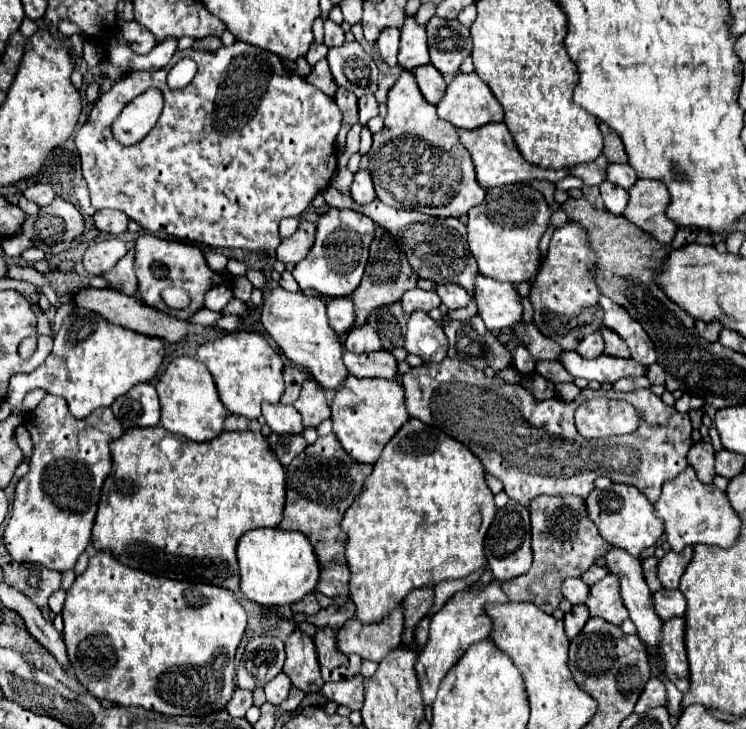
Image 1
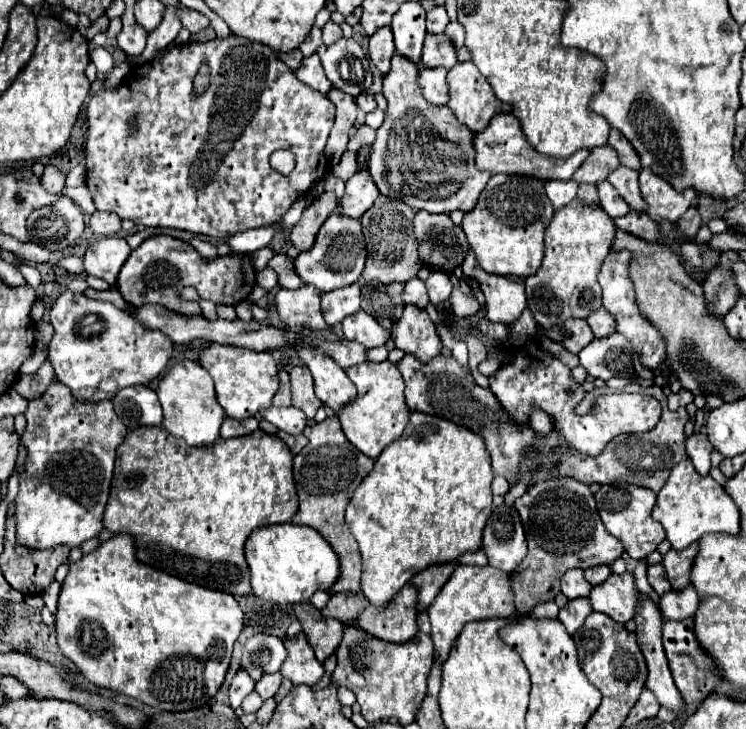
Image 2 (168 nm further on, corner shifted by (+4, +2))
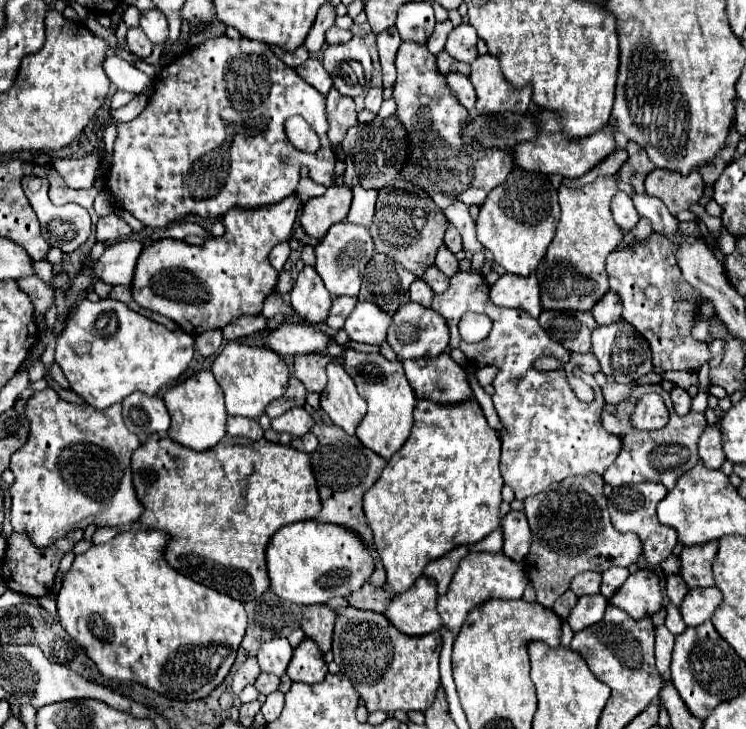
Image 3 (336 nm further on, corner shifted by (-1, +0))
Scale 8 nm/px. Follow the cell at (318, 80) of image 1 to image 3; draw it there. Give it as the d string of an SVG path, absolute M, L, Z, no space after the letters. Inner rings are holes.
M309 57L309 59L307 59L303 65L299 65L295 71L297 71L309 85L313 85L321 95L327 95L329 89L333 87L333 81L331 81L329 73L325 71L323 63L321 63L319 59L315 59L315 57Z

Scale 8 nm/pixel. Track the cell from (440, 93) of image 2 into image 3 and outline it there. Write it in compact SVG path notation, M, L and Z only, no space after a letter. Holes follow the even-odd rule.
M455 71L455 73L447 73L445 79L447 79L449 89L451 89L453 95L457 97L457 101L459 101L465 109L473 111L473 107L475 107L475 89L473 89L469 77Z

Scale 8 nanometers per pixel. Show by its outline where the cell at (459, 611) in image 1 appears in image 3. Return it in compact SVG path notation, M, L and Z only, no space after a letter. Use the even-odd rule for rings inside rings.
M469 553L451 585L449 585L449 591L439 599L437 603L437 609L439 609L439 615L441 615L441 621L443 621L443 627L447 627L453 635L459 635L469 611L473 607L479 607L481 603L489 601L489 599L505 599L505 601L513 601L513 599L521 599L523 597L523 591L527 587L529 579L525 575L525 567L521 563L515 563L511 559L507 559L503 553Z

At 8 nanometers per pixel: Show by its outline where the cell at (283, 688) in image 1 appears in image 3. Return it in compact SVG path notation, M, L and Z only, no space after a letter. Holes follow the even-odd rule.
M261 673L255 681L255 689L261 693L261 695L271 695L273 691L277 691L279 687L279 677L275 675L269 675L269 673Z

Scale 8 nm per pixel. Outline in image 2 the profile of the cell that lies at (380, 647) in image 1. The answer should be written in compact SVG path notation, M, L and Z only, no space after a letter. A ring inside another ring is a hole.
M412 583L386 605L368 605L356 623L378 639L390 643L406 643L418 633L418 591Z

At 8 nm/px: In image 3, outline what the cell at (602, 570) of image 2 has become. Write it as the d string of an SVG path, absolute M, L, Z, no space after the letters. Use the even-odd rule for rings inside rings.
M615 567L615 569L607 569L601 573L601 593L605 597L611 597L621 585L623 581L629 577L629 571L623 567Z

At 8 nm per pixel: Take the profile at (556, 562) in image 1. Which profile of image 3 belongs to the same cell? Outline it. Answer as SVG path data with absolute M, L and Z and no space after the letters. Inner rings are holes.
M587 473L587 477L567 477L559 481L559 485L549 485L543 493L523 501L523 513L533 533L533 543L523 565L537 591L537 601L543 607L553 607L555 599L569 589L569 583L577 573L603 573L613 565L629 567L641 557L643 547L639 537L613 529L603 485L601 475Z

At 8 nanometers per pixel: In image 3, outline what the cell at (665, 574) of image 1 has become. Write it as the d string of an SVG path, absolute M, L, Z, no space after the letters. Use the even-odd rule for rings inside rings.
M709 541L707 545L685 547L681 551L679 575L685 579L689 587L711 587L713 585L711 563L717 553L717 545L719 545L717 541Z

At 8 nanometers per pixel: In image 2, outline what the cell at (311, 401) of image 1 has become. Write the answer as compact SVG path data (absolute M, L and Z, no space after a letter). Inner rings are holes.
M296 365L290 369L292 379L292 405L302 409L308 419L314 417L316 409L322 407L322 401L314 393L314 379L308 367Z

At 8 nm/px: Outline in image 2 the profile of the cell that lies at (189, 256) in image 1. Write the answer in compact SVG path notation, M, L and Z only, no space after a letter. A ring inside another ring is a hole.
M154 235L154 237L146 239L138 249L134 249L130 253L130 257L126 259L126 263L118 275L118 289L120 289L122 297L128 303L132 303L134 307L158 303L158 305L162 305L178 315L184 315L184 317L200 315L200 305L178 297L182 287L194 287L202 299L210 299L216 305L236 305L252 293L254 285L256 285L256 269L254 269L250 255L224 255L224 257L216 257L216 259L204 259L190 243L184 243L184 241L168 237L168 235Z

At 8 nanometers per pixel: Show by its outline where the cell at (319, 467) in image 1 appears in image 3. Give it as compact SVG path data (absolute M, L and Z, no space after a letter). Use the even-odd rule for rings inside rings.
M315 425L311 429L311 433L319 439L319 447L311 453L311 467L313 467L315 479L317 479L317 491L321 497L321 511L315 517L315 521L341 525L341 527L347 527L353 533L357 533L375 561L375 569L373 569L373 575L369 577L369 583L381 587L385 583L385 569L377 557L377 551L373 549L373 539L371 539L373 535L365 523L361 499L363 499L365 491L379 479L379 475L385 467L385 459L379 457L377 453L373 453L371 449L367 449L357 437L343 433L343 429L339 429L337 425Z

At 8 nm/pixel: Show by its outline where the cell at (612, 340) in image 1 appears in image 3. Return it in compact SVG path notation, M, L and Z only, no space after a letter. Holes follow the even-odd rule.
M609 289L609 293L591 309L591 315L597 325L611 325L621 319L621 301L613 289Z

